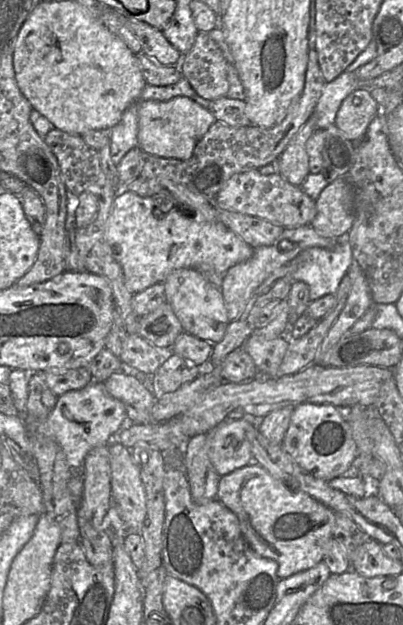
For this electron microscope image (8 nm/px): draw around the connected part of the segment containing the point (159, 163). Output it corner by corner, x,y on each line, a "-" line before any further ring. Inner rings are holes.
309,50
303,90
293,100
278,124
271,128
261,128
255,125
229,126
216,120
197,142
189,159
164,158
142,150
140,177
144,179
164,177
186,186
195,193
214,199
224,183
234,174
259,169
277,161
293,137
312,115
325,83
317,53
315,50

